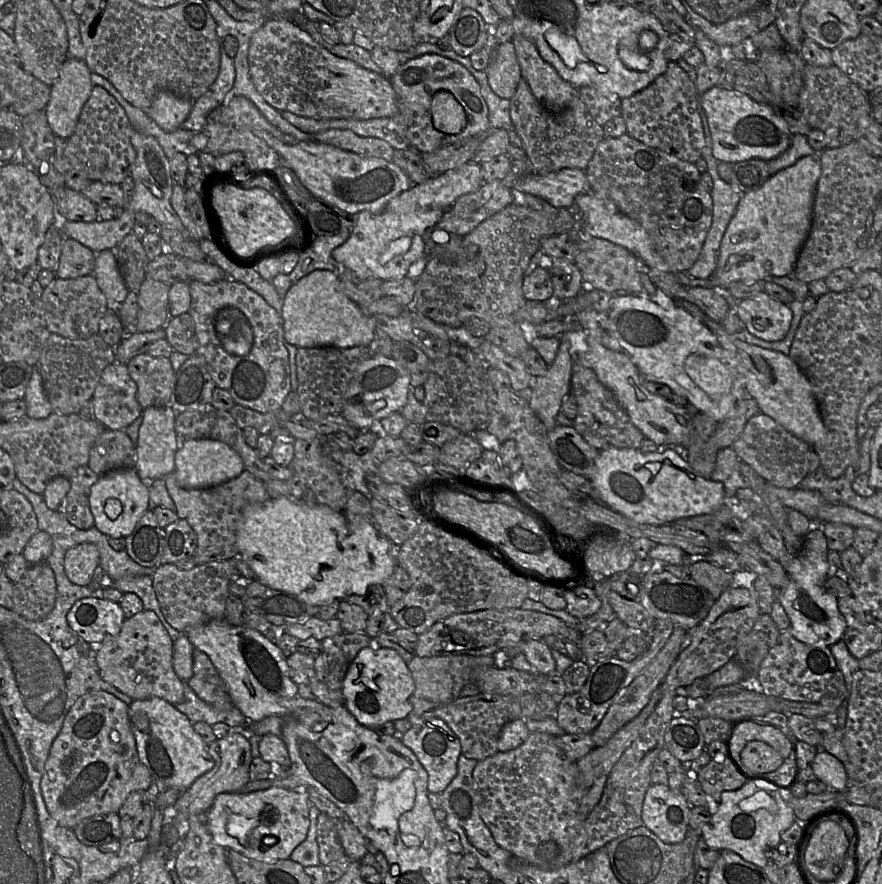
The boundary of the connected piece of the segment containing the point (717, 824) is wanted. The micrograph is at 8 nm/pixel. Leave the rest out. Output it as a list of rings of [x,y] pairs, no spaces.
[[[766,780],[747,781],[736,790],[723,791],[711,820],[701,827],[701,838],[712,849],[730,850],[745,861],[764,868],[768,856],[781,843],[781,834],[796,817],[786,800],[785,791]]]

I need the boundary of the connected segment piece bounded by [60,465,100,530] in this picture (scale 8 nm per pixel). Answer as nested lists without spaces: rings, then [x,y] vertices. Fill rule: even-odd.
[[[88,465],[78,467],[69,477],[70,489],[60,510],[66,519],[78,529],[87,530],[94,526],[89,496],[92,485],[99,477]]]

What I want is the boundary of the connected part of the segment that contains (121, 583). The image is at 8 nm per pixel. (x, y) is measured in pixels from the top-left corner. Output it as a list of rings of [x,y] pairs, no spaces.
[[[150,575],[122,577],[118,580],[107,580],[107,578],[105,578],[102,587],[104,586],[116,588],[122,593],[131,592],[136,594],[142,600],[144,610],[151,610],[156,613],[173,642],[181,635],[163,615]]]

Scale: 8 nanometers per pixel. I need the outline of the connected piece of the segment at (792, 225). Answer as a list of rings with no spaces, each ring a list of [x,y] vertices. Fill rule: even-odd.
[[[815,153],[802,157],[790,167],[771,175],[759,188],[742,194],[721,242],[717,266],[711,277],[712,286],[725,291],[733,282],[770,281],[770,278],[793,273],[798,253],[811,228],[816,186],[820,175],[820,154]]]

